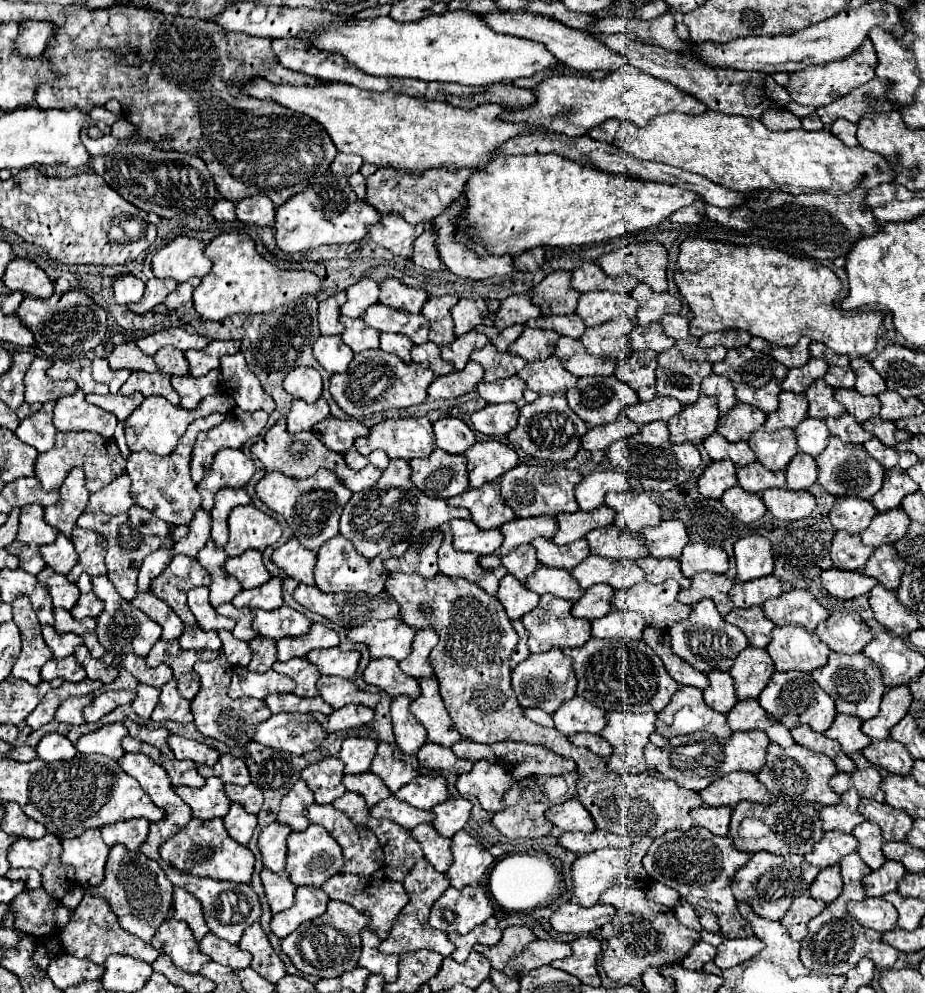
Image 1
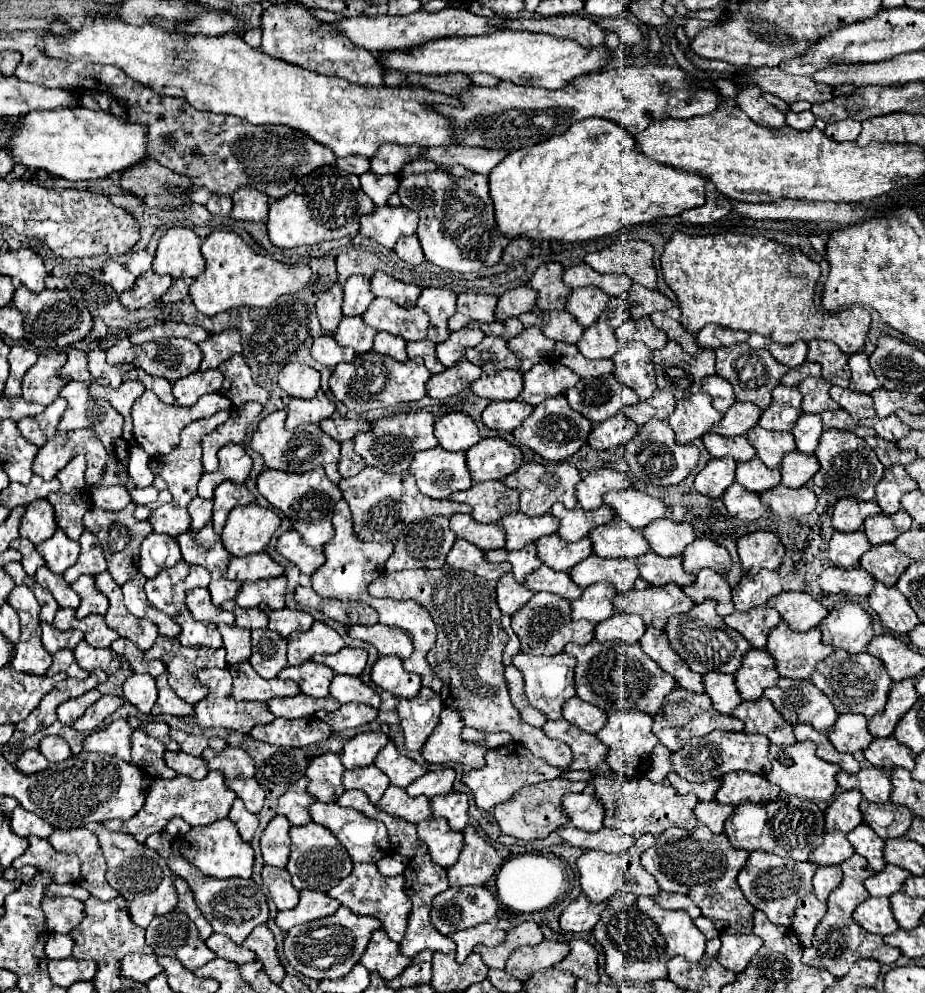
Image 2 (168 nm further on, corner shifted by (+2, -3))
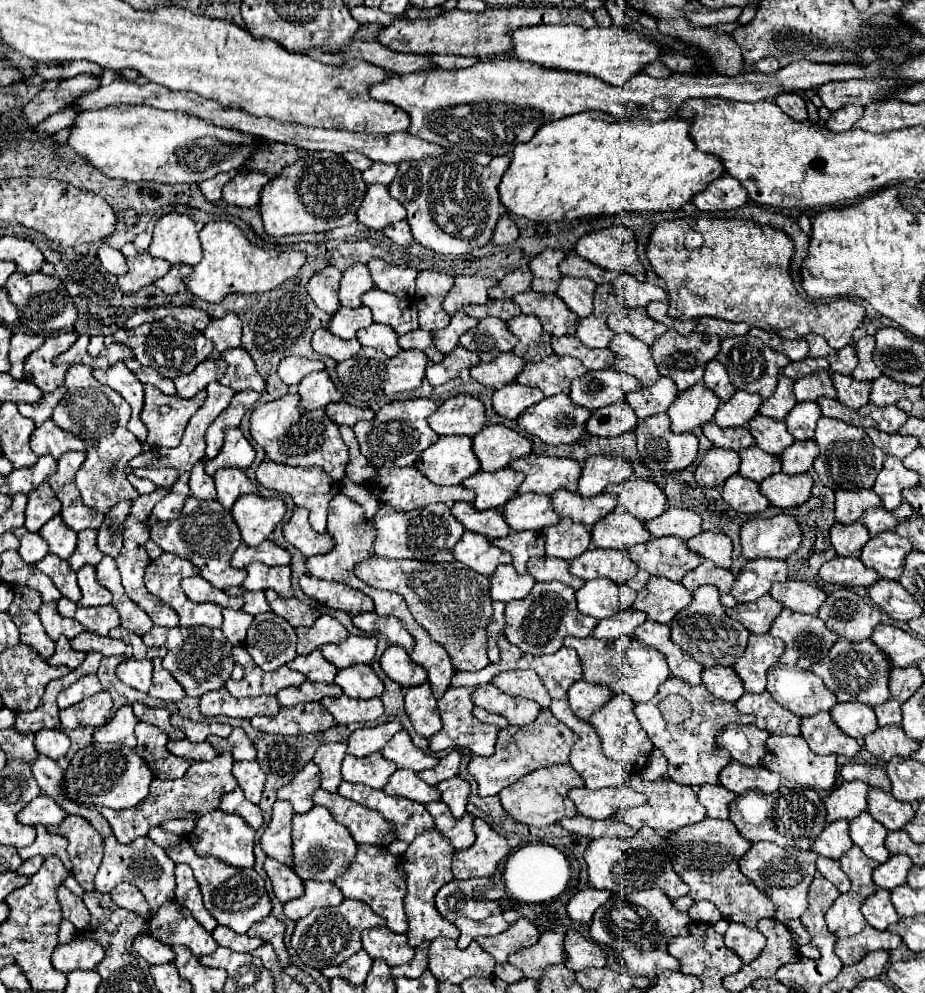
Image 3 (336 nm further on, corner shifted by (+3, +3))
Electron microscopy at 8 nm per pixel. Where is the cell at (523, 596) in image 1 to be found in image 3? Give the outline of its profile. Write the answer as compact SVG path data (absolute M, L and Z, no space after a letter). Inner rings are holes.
M500 564L490 576L490 594L496 602L522 600L530 594L536 580L530 574L518 574L512 564Z

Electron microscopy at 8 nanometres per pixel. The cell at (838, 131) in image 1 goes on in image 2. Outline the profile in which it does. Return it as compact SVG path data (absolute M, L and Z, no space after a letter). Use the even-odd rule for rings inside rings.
M841 120L835 124L827 124L825 136L833 138L835 142L845 142L845 140L855 140L861 132L861 122L857 120Z

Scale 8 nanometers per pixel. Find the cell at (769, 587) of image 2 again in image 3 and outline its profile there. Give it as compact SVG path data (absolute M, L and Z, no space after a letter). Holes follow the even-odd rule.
M750 560L734 580L732 596L738 602L756 602L760 596L768 594L774 582L788 580L788 566L784 560Z

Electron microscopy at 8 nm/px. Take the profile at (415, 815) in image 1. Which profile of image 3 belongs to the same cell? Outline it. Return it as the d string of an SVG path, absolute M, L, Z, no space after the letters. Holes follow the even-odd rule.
M396 770L382 790L386 794L402 796L402 798L408 798L412 802L420 802L424 806L428 802L440 800L440 792L436 788L428 786L424 780L420 780L416 776L416 772L412 772L412 770Z

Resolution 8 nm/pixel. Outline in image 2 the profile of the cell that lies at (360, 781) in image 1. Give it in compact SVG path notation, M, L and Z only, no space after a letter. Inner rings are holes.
M369 764L357 770L345 770L343 786L347 790L363 790L369 800L377 804L389 786L389 778L375 764Z

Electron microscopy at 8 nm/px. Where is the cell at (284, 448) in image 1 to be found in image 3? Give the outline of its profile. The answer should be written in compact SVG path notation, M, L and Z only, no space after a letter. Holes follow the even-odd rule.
M286 394L274 402L266 402L258 406L252 416L250 416L250 434L252 438L266 450L266 458L278 464L288 464L288 466L320 466L330 478L342 480L344 478L344 466L348 462L348 448L340 438L338 426L328 420L324 410L310 410L302 412L298 408L298 394Z

